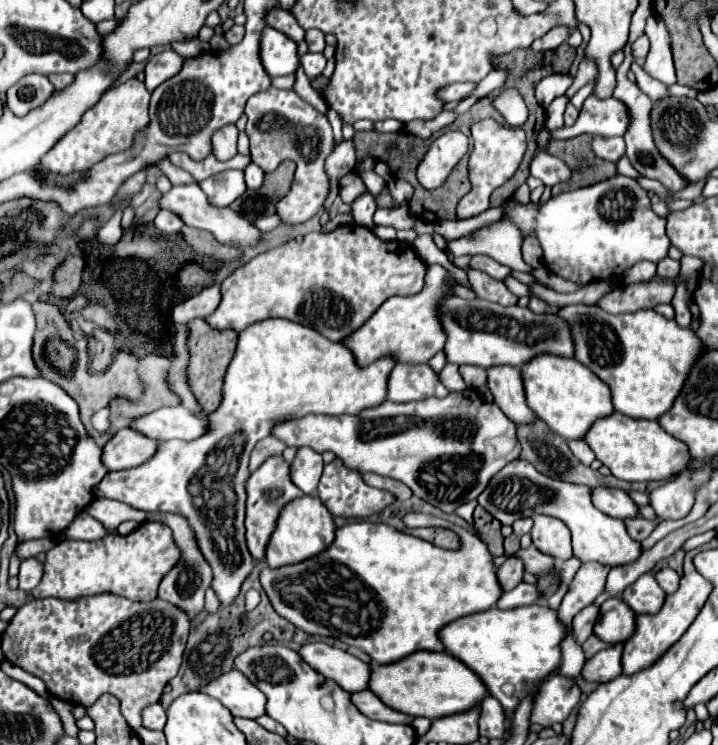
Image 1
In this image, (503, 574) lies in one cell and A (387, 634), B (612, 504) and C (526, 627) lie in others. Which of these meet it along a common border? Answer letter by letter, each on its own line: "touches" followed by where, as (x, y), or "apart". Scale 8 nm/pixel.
A: touches (497, 580)
B: apart
C: apart

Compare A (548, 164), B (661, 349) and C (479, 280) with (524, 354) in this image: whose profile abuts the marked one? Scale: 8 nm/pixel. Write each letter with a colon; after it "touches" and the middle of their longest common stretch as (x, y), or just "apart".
A: apart
B: touches (571, 332)
C: touches (495, 302)

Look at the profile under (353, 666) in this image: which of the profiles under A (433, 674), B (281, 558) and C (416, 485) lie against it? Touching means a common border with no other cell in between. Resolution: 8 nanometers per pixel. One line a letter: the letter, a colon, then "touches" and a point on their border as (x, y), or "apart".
A: touches (369, 675)
B: apart
C: apart

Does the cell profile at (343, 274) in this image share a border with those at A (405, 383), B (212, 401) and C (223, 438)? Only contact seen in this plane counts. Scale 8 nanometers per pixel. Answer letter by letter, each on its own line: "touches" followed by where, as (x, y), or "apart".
A: apart
B: touches (217, 328)
C: touches (293, 321)

